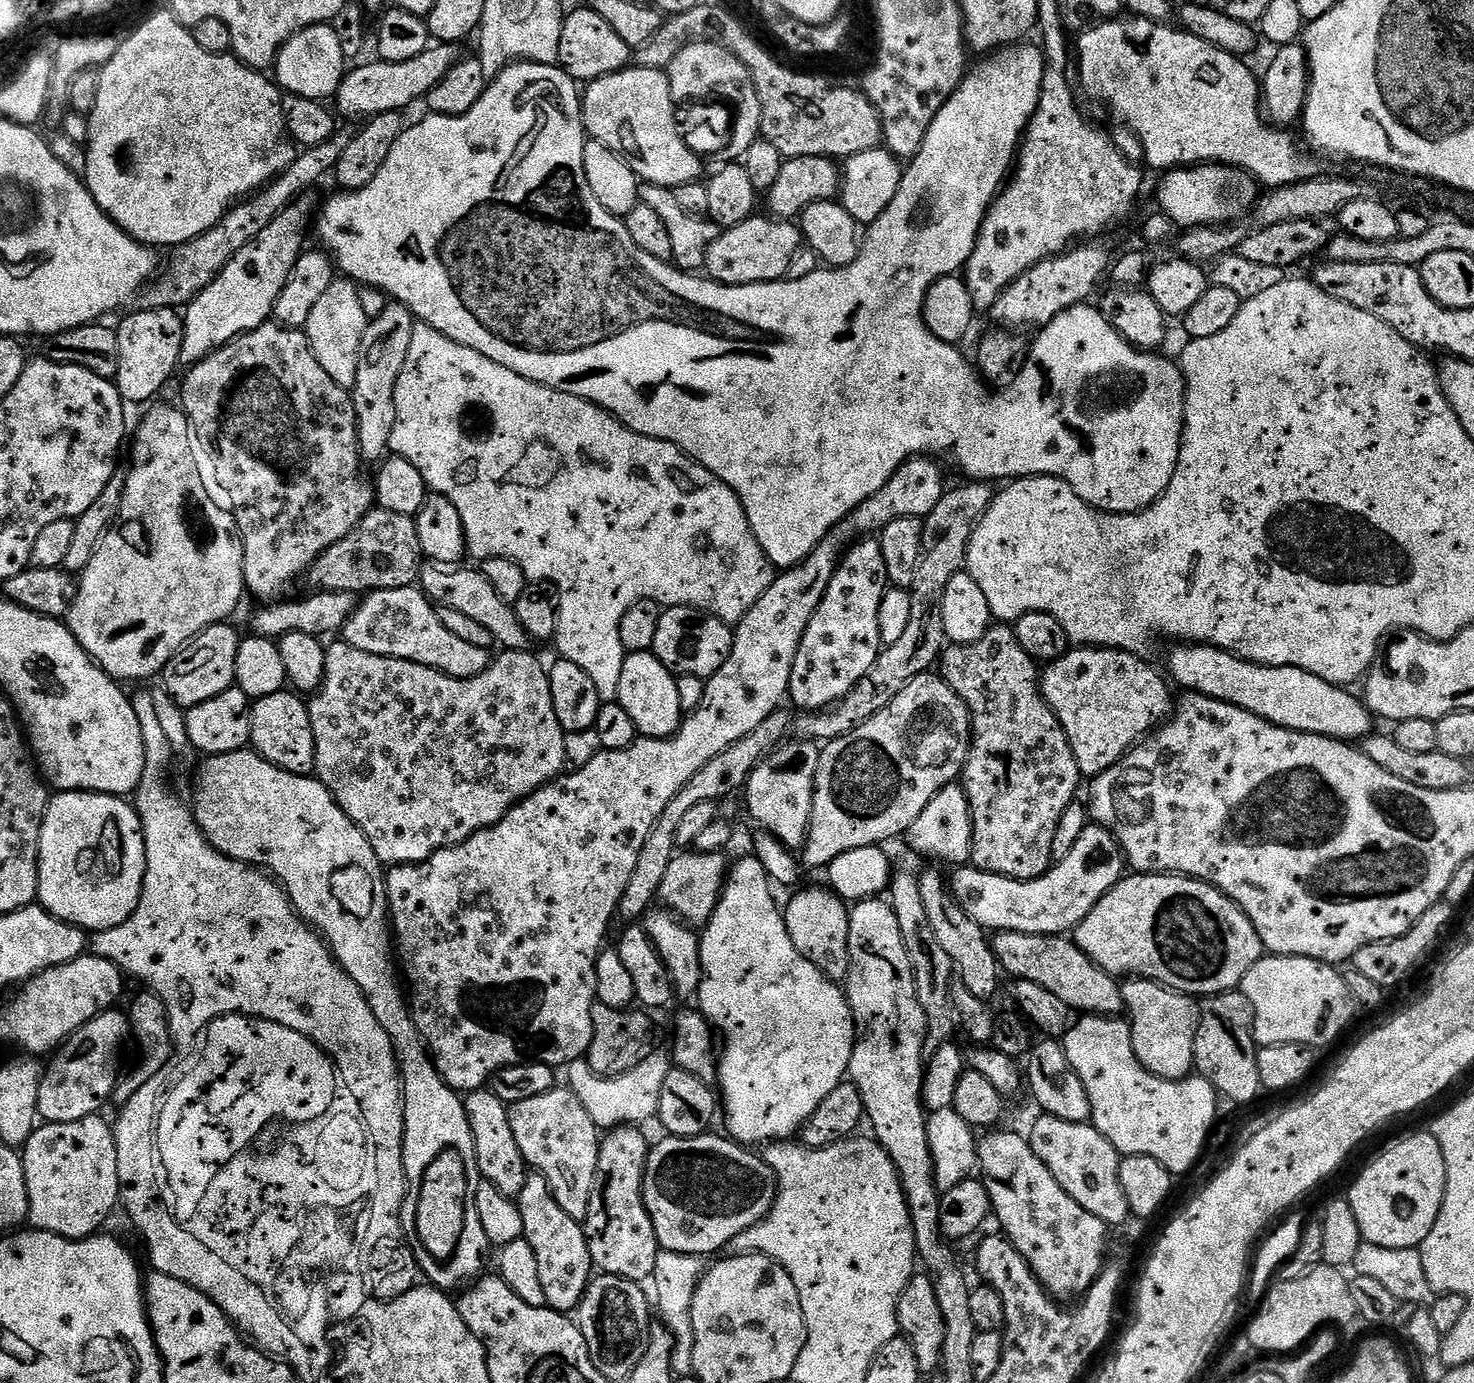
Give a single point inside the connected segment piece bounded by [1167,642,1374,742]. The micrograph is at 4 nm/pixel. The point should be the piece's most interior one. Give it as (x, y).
(1286, 696)

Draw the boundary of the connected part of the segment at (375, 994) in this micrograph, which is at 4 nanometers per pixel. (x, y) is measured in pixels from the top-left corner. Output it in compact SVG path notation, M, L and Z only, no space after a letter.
M254 750L209 756L203 763L204 765L201 766L200 773L196 776L196 804L194 803L194 815L197 826L199 826L204 837L210 842L210 846L214 846L223 854L223 856L228 856L231 860L237 860L243 864L251 864L253 868L261 869L265 873L271 874L279 881L284 891L288 893L288 900L292 903L297 917L303 920L309 928L319 933L324 943L331 949L331 955L334 957L334 960L340 964L340 969L342 969L342 971L345 972L345 974L352 979L361 990L363 990L364 997L368 1000L370 1010L374 1010L374 1018L378 1018L382 1030L386 1030L386 1034L392 1039L392 1045L396 1051L396 1063L403 1084L404 1145L402 1146L402 1162L404 1163L404 1179L408 1182L409 1193L419 1193L422 1182L424 1181L424 1172L443 1154L443 1152L449 1150L462 1154L462 1162L466 1162L466 1182L470 1186L475 1185L477 1181L481 1179L481 1174L476 1165L474 1134L470 1130L470 1122L466 1118L464 1101L461 1093L444 1083L444 1080L440 1077L440 1071L438 1071L435 1064L433 1064L429 1049L426 1047L424 1041L420 1039L420 1033L417 1032L414 1022L412 1021L410 1004L406 999L406 992L402 987L401 977L398 975L398 964L394 959L394 936L390 931L390 917L388 914L386 868L385 865L380 863L378 854L374 854L374 846L370 846L366 834L362 834L362 830L358 830L358 826L354 826L354 822L350 822L348 815L340 809L338 802L330 794L330 790L326 790L326 786L312 776L290 774L286 770L282 770L278 766L266 762Z

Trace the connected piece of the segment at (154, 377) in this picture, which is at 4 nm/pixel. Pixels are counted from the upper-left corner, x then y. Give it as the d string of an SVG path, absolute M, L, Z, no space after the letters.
M145 308L135 311L116 328L118 374L114 383L120 391L121 401L129 405L147 405L159 397L156 395L167 386L168 379L178 369L184 322L181 313L174 308Z

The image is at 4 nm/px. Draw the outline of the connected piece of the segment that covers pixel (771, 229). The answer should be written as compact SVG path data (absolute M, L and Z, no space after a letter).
M753 214L746 222L733 228L725 228L710 246L704 268L707 275L718 284L746 286L769 284L771 280L785 279L790 270L790 258L798 254L802 246L800 229L795 223L771 215Z

